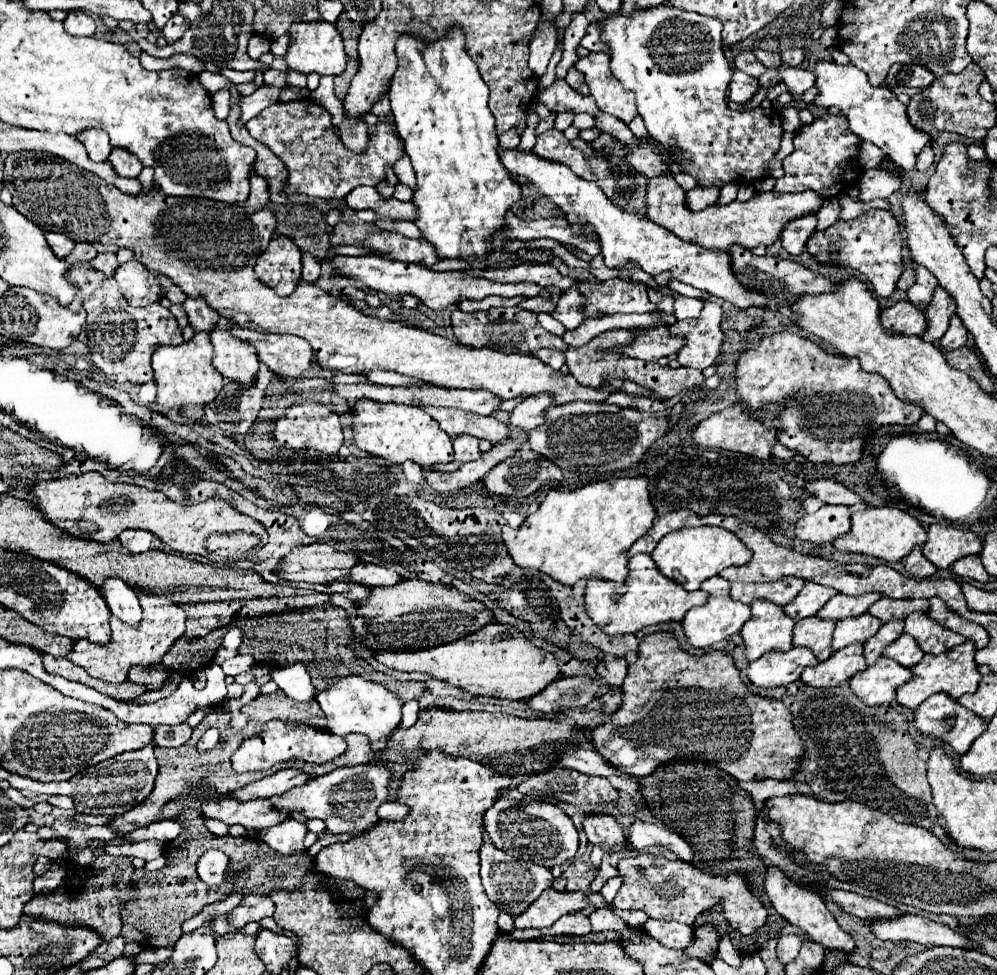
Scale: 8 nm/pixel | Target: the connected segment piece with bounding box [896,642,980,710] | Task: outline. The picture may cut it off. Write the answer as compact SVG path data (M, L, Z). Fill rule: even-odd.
M964 642L958 646L956 652L958 652L956 658L952 658L950 652L944 652L940 656L924 656L916 666L912 666L914 678L908 680L906 684L902 684L900 688L896 688L896 702L904 708L916 710L928 696L932 696L936 692L944 692L954 700L958 700L966 692L970 692L970 694L976 692L978 682L980 682L980 672L978 672L978 666L974 662L976 650L972 648L972 644Z

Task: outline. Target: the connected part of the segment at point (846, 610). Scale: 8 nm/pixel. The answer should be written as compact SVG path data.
M876 592L864 594L864 596L840 596L840 594L836 594L834 598L830 598L822 606L822 610L816 616L820 616L822 620L832 620L832 622L844 620L844 618L850 618L850 616L860 616L880 598L882 596L876 594Z

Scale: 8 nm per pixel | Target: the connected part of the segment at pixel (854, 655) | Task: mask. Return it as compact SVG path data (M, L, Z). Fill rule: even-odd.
M854 644L852 648L842 648L840 652L834 652L826 662L806 668L800 680L812 688L834 688L866 668L868 666L862 656L862 644Z

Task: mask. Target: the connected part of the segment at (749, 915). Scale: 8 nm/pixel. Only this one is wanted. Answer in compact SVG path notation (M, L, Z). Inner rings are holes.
M640 854L636 858L622 858L620 864L616 866L618 876L622 876L622 886L618 890L613 906L622 910L642 910L646 912L650 918L658 918L658 920L678 920L684 924L694 924L694 918L698 914L702 914L704 910L710 910L714 906L722 906L728 924L738 930L740 934L752 934L754 930L758 930L760 926L764 926L766 922L766 912L762 902L750 892L748 882L744 880L744 876L740 874L730 874L726 878L722 876L710 876L698 868L694 868L692 864L684 864L682 860L666 860L664 856L652 856L652 854Z

